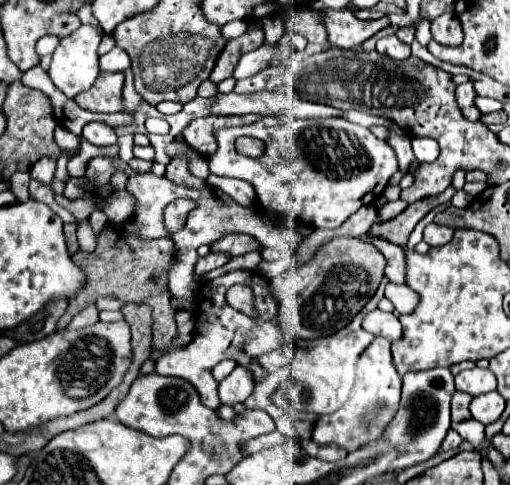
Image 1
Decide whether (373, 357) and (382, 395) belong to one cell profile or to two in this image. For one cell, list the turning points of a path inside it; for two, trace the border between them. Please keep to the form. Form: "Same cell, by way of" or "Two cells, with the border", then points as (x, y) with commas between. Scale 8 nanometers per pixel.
Same cell, by way of (374, 376)

